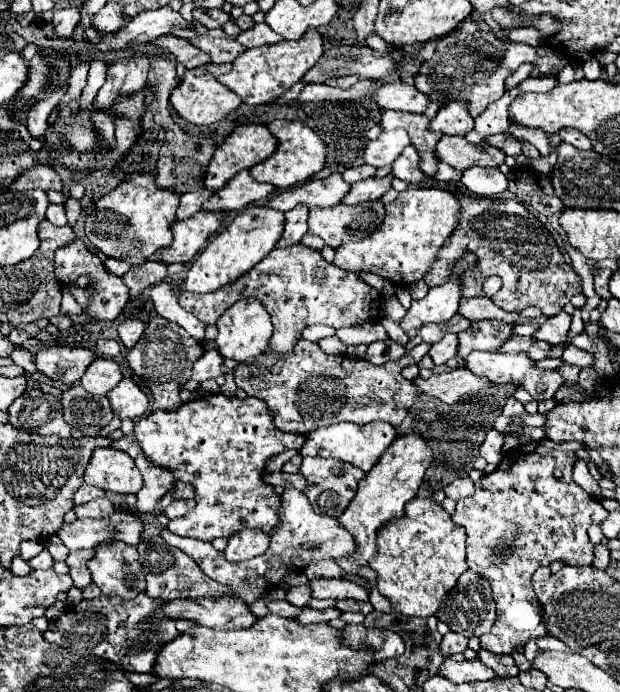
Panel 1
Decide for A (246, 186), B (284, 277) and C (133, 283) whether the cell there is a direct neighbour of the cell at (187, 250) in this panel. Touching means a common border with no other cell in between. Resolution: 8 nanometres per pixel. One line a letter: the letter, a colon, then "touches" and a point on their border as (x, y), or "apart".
A: touches (213, 211)
B: apart
C: touches (157, 261)

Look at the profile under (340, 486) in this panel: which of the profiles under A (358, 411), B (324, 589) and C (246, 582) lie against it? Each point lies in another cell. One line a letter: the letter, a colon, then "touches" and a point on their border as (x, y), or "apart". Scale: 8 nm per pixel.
A: apart
B: apart
C: touches (315, 509)

